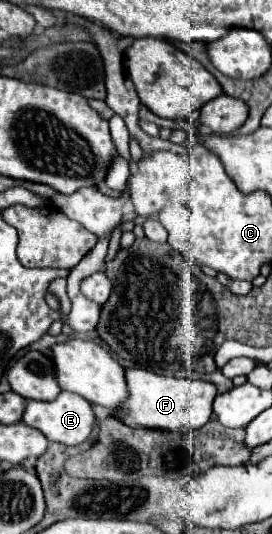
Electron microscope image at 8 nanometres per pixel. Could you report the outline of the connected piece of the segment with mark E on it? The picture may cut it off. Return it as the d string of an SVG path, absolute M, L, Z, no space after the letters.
M62 391L58 395L58 399L50 401L50 403L28 401L22 423L42 431L50 441L56 441L56 443L62 443L62 445L80 445L90 437L90 433L96 425L96 415L92 411L92 405L84 397L78 397L76 393Z

